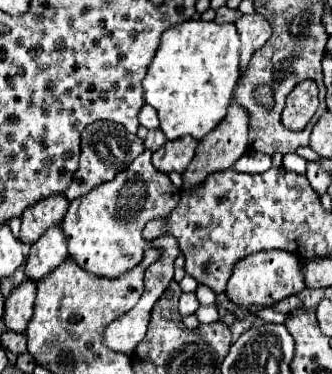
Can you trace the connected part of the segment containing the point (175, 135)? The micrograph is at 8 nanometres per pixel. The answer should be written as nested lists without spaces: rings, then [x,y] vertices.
[[[185,21],[169,27],[161,43],[151,59],[151,65],[147,69],[147,75],[143,79],[145,89],[145,101],[157,109],[161,131],[167,135],[169,141],[191,135],[195,139],[203,139],[211,129],[219,125],[219,121],[225,117],[227,107],[231,103],[231,95],[235,89],[235,83],[239,81],[239,35],[235,23],[215,23],[215,21]]]

